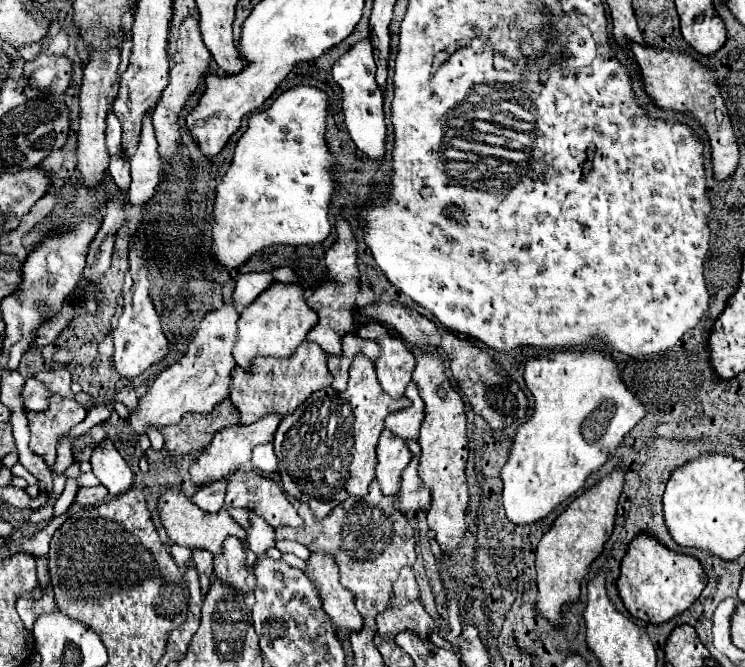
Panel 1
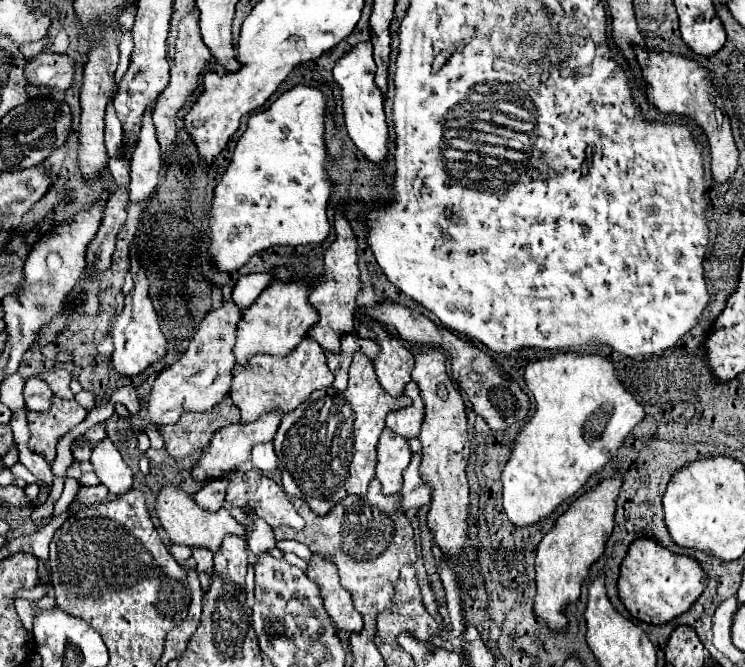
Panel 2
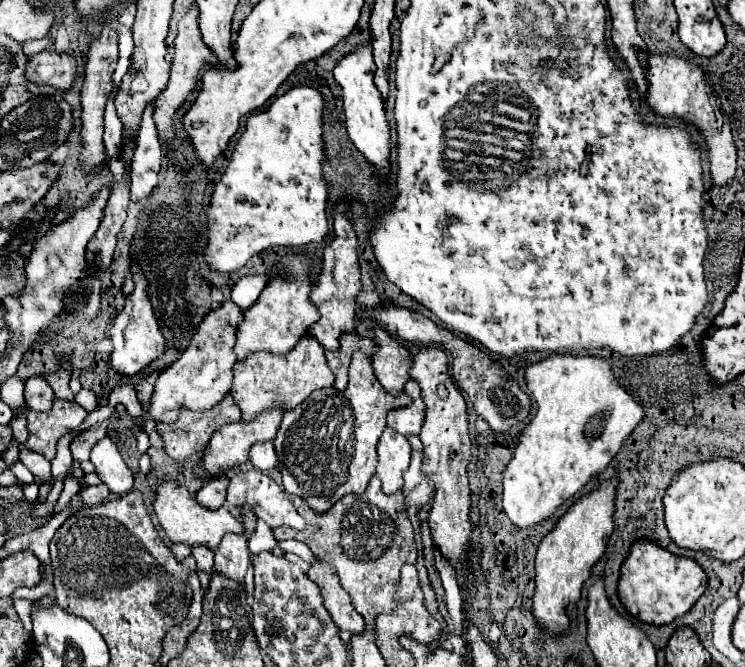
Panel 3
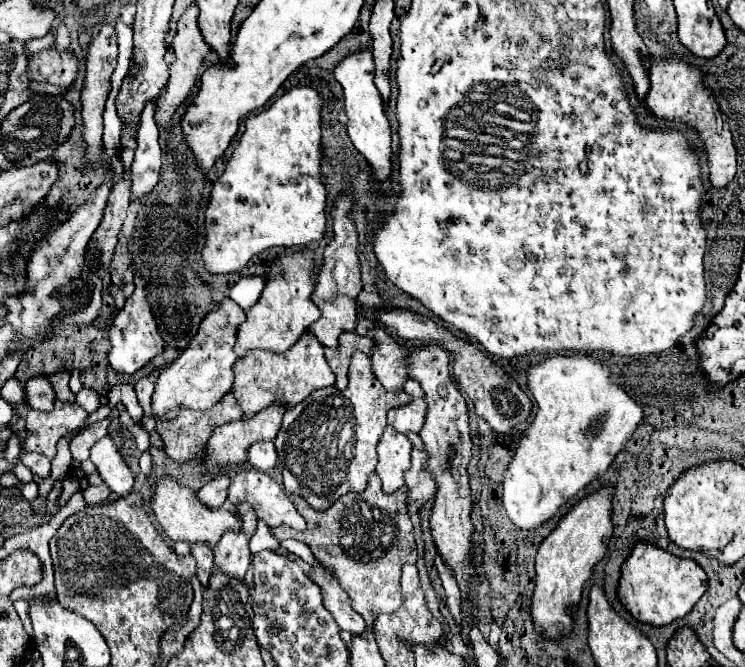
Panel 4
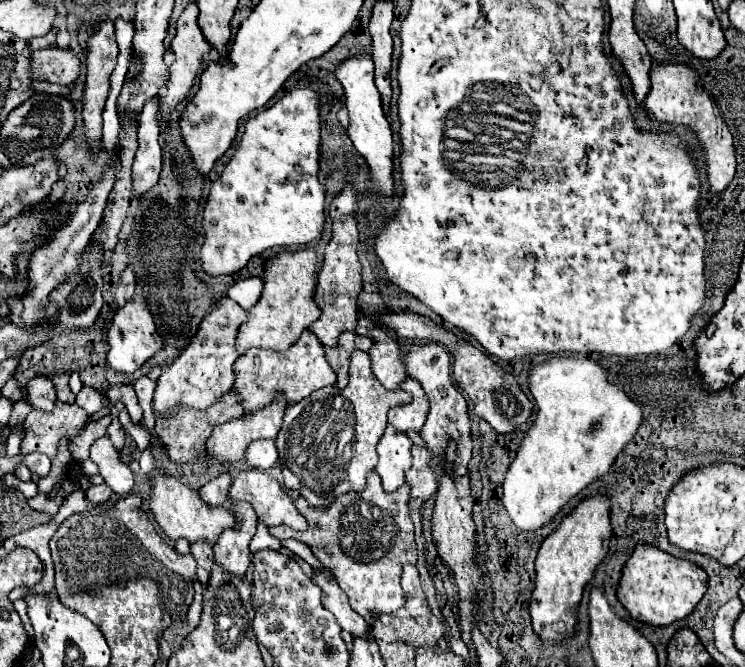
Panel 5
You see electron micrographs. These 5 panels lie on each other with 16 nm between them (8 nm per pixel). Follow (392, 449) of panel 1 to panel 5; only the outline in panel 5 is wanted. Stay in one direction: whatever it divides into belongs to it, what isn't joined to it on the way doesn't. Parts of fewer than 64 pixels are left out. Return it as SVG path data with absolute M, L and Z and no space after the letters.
M388 424L378 442L376 464L376 472L382 478L386 492L394 492L404 484L404 472L410 468L410 448L410 438L402 432L396 432L396 428Z

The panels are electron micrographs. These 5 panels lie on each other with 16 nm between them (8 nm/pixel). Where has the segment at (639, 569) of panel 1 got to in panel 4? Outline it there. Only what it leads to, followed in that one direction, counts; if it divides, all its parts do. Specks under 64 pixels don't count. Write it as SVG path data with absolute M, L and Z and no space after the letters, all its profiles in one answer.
M638 542L632 554L622 564L622 576L618 584L618 598L624 608L638 620L654 626L664 626L676 618L686 616L700 596L706 592L706 572L688 558L678 558L656 544Z

